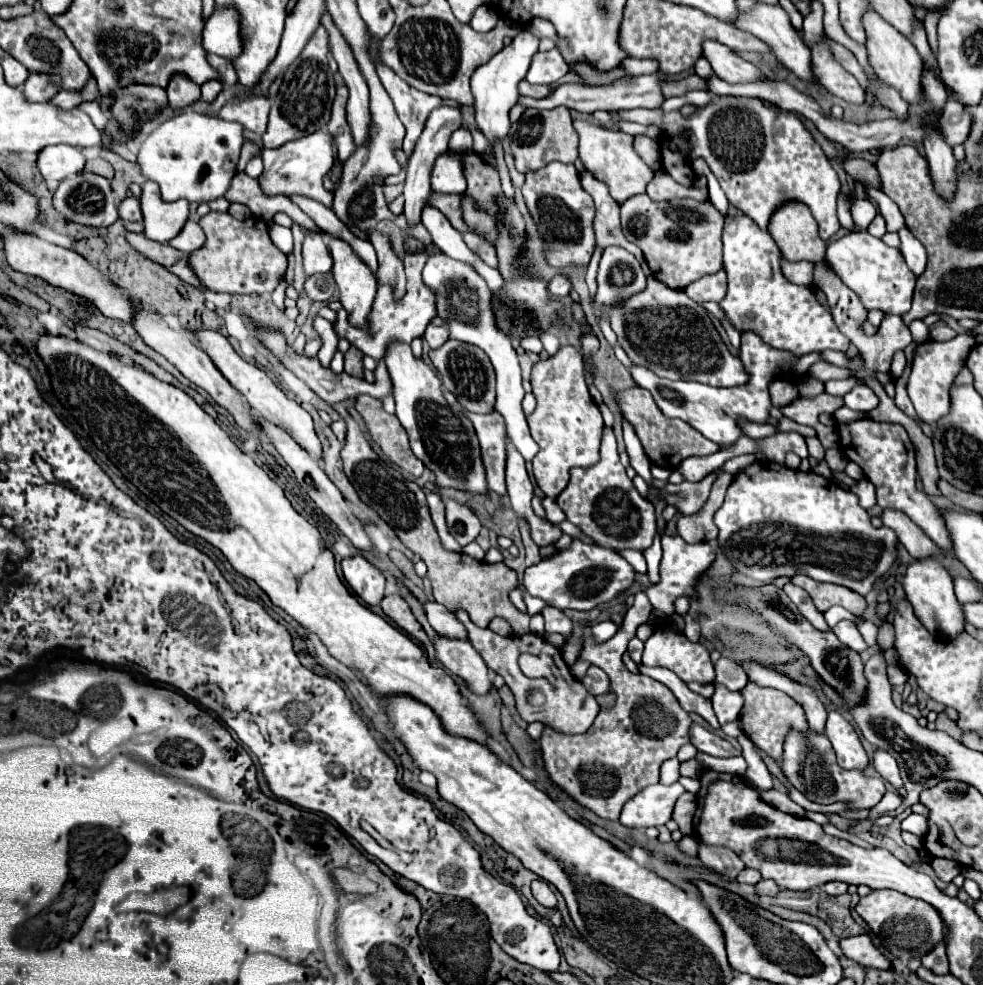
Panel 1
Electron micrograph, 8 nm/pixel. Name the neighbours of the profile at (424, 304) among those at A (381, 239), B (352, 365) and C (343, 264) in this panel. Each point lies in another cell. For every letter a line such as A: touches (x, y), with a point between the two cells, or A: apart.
A: touches (393, 286)
B: touches (358, 349)
C: touches (369, 315)

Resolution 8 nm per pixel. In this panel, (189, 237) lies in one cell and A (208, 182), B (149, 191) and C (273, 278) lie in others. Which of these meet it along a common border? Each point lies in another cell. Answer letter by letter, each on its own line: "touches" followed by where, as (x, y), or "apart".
A: apart
B: touches (179, 232)
C: touches (205, 240)

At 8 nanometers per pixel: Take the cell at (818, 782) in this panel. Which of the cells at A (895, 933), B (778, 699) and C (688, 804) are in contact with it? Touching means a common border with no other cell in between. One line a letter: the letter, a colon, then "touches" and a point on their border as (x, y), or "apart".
A: apart
B: touches (785, 736)
C: apart

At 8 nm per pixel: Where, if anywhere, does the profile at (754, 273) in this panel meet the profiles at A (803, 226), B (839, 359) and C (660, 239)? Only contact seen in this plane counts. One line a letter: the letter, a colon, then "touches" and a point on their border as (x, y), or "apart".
A: touches (775, 243)
B: touches (832, 350)
C: touches (722, 242)

